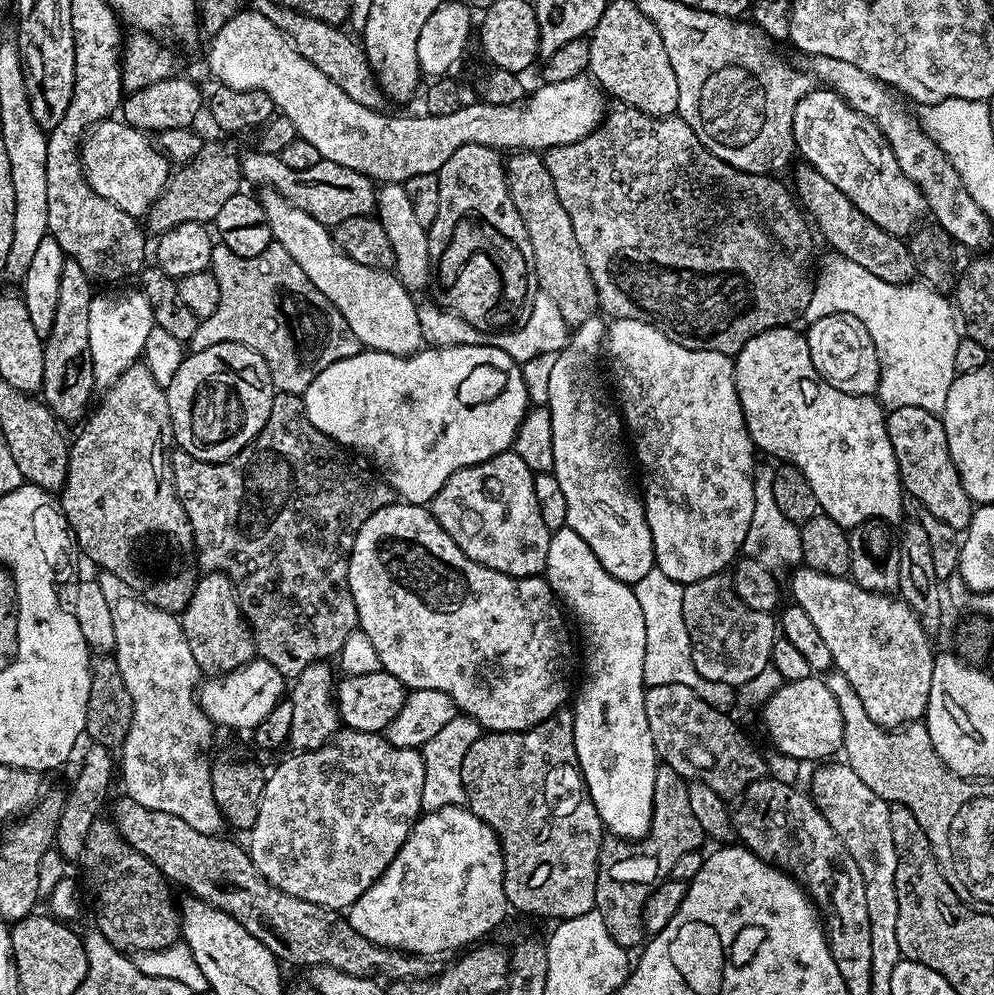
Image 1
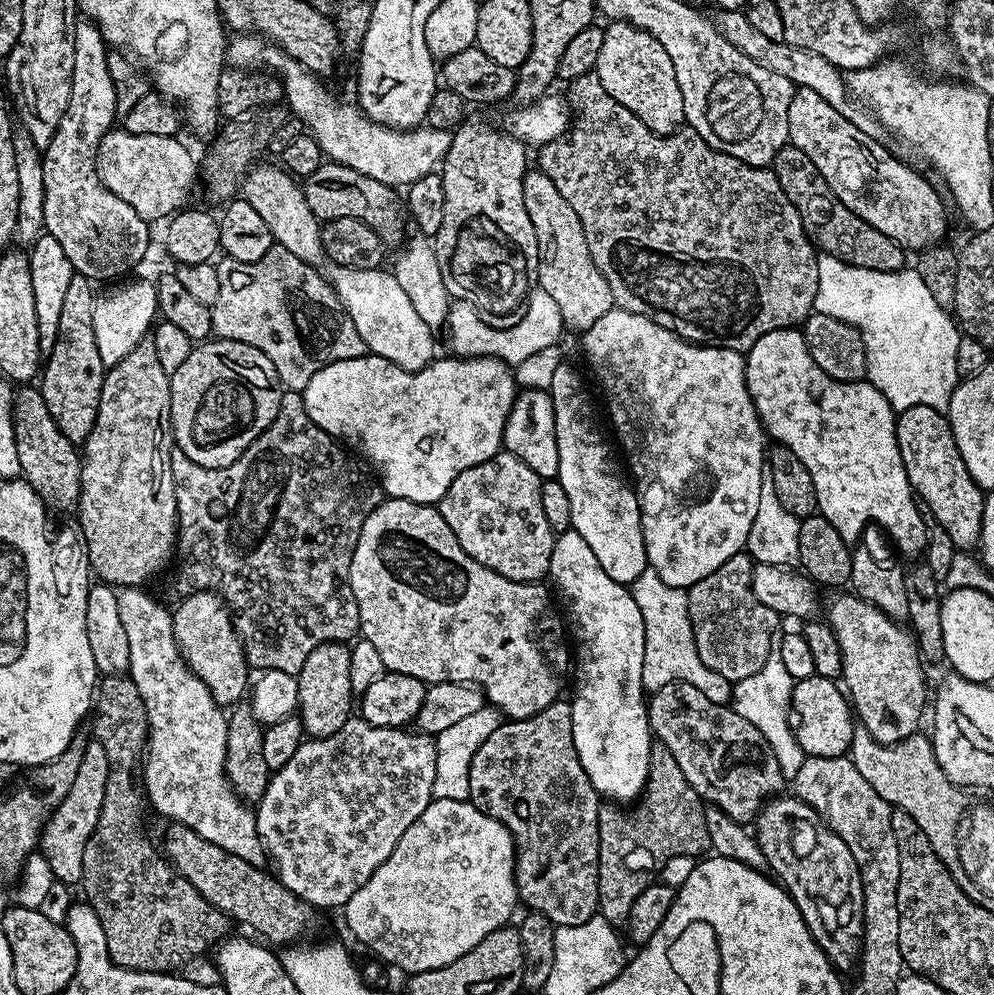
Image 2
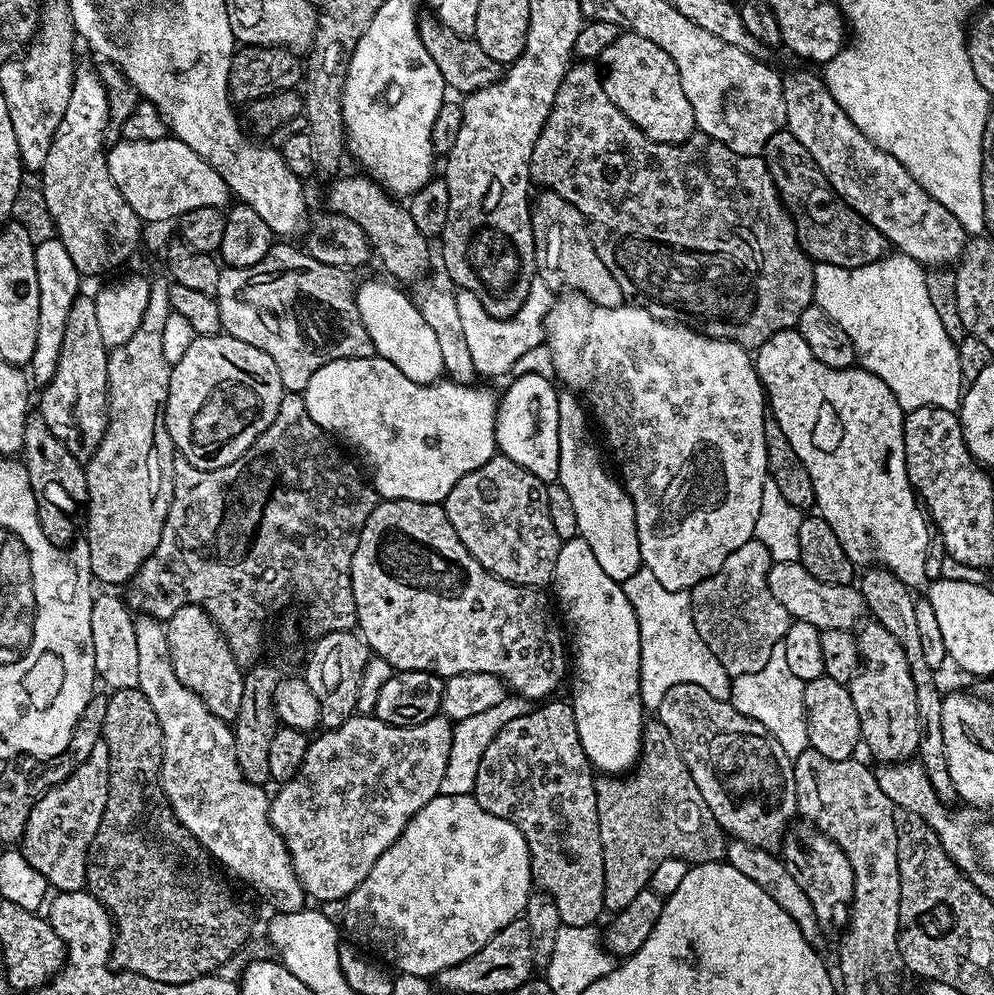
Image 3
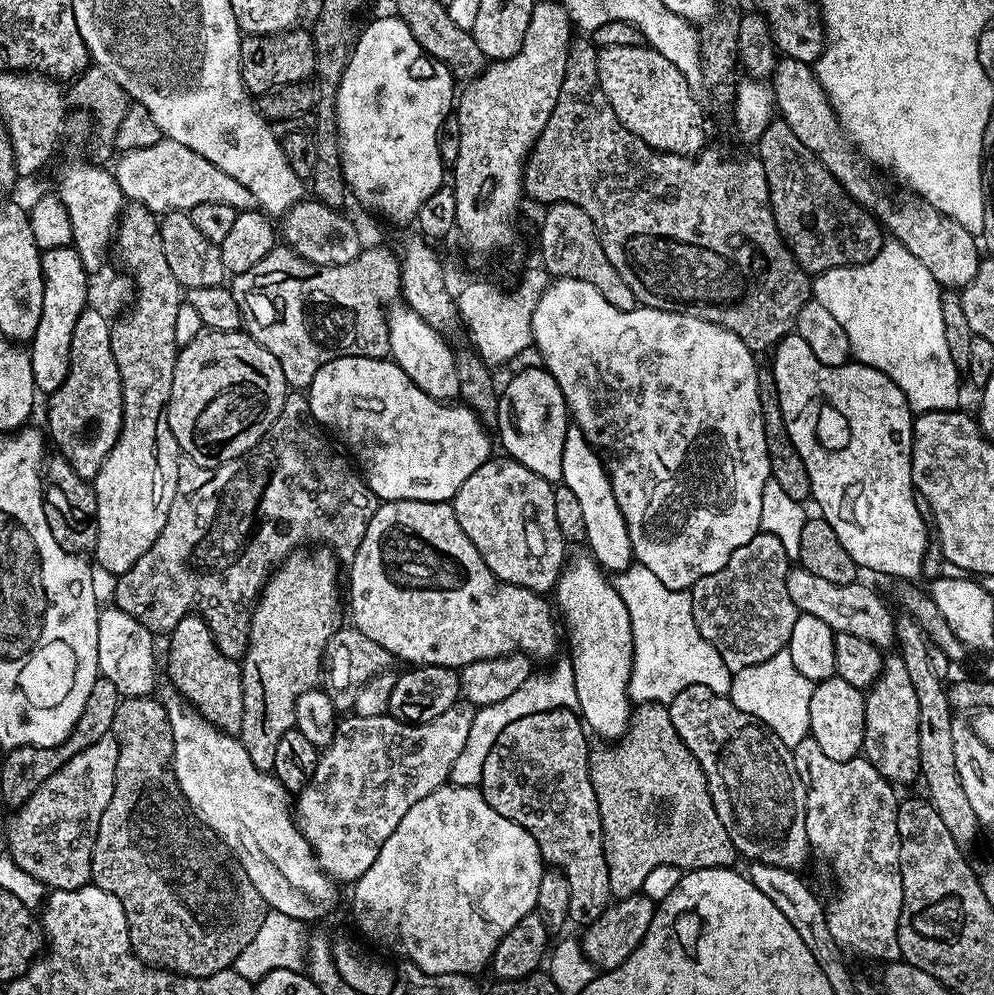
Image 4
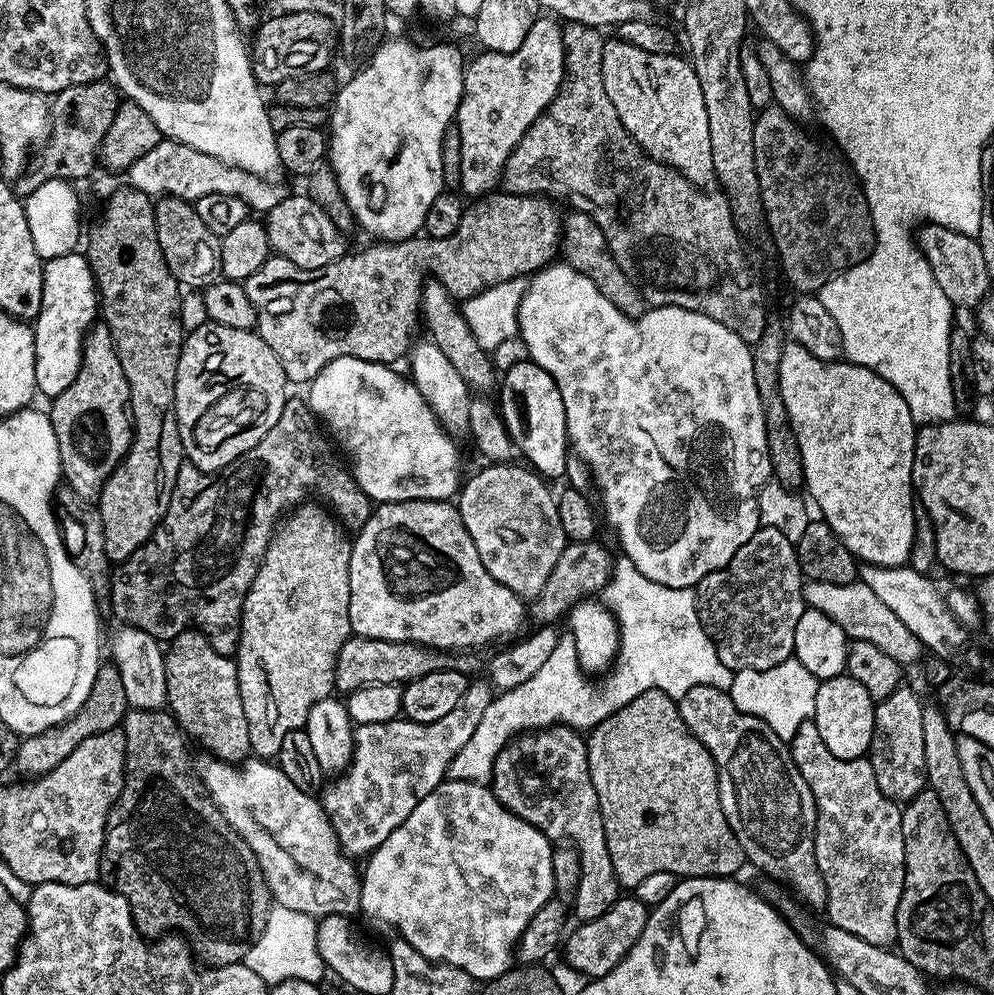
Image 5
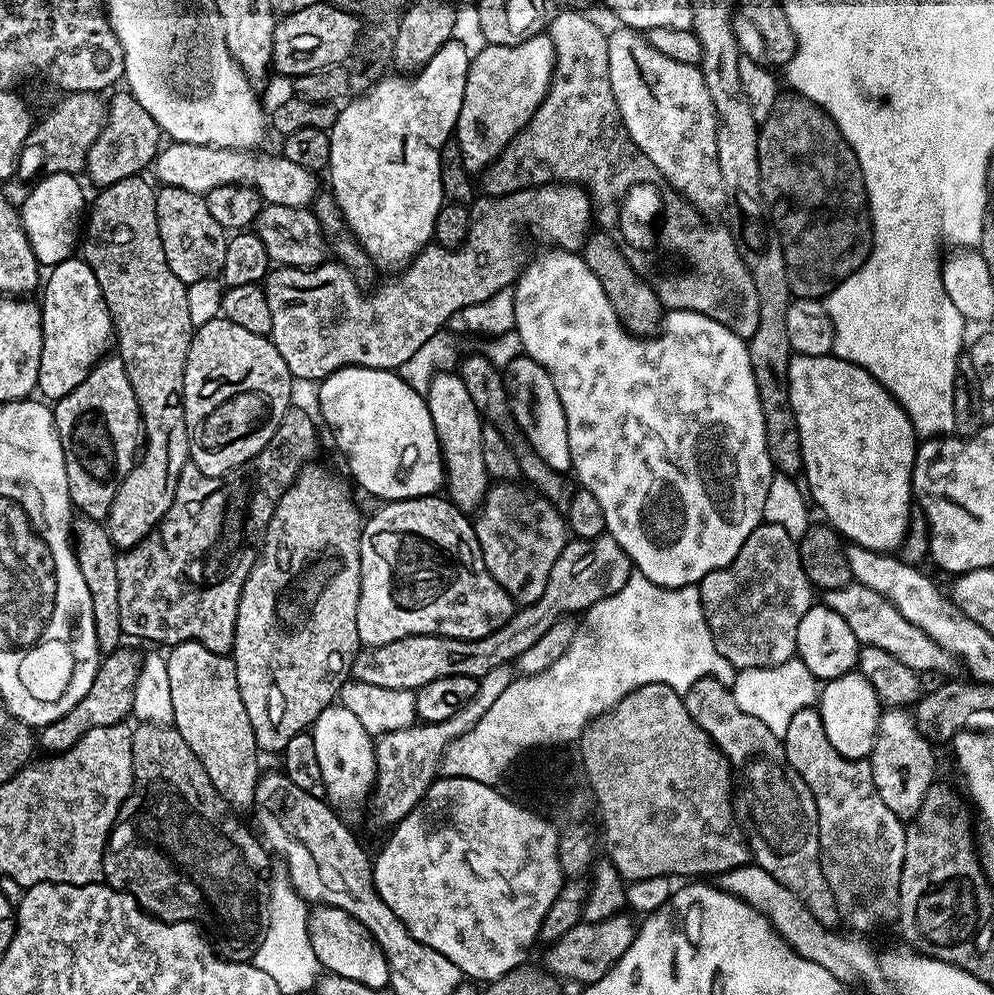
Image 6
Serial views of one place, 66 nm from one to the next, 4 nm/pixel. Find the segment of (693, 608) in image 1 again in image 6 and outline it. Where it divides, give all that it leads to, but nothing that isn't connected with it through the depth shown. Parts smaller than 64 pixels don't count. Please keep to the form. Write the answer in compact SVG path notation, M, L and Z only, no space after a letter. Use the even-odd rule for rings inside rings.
M762 522L746 538L742 549L725 567L711 571L698 585L704 617L718 652L737 671L776 667L795 657L798 625L814 603L814 587L808 581L799 558L797 541L786 528Z

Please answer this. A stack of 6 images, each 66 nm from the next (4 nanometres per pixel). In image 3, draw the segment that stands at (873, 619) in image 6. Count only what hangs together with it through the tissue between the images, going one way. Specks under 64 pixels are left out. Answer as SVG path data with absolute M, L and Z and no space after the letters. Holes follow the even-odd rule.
M799 562L773 563L772 568L769 570L768 588L770 594L786 608L792 620L810 622L810 626L821 630L826 628L847 628L852 630L865 619L863 616L866 616L864 599L859 587L852 584L831 585L820 582L808 570L804 569Z

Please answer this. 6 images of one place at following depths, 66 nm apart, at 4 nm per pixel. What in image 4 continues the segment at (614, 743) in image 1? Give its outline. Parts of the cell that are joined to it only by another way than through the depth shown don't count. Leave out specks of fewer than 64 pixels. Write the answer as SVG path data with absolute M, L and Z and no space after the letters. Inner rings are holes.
M591 555L576 556L565 563L560 578L554 589L555 603L558 605L562 624L568 627L568 644L572 647L570 659L572 673L574 674L574 686L578 694L576 708L582 717L589 733L601 736L601 741L616 742L624 735L628 728L630 715L630 701L628 698L628 683L632 673L632 627L630 626L630 614L626 610L626 602L618 594L615 583L610 582L599 564Z

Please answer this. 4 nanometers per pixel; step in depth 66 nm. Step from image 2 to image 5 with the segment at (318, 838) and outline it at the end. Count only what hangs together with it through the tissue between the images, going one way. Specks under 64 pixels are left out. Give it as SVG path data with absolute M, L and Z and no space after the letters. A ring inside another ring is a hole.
M469 683L462 702L458 702L450 714L438 718L438 722L419 724L397 718L390 722L355 725L351 761L322 792L324 812L336 831L337 842L349 857L364 858L382 846L382 842L410 818L410 810L444 783L454 754L466 746L470 734L474 734L478 722L482 722L486 706L490 706L494 692L484 684Z

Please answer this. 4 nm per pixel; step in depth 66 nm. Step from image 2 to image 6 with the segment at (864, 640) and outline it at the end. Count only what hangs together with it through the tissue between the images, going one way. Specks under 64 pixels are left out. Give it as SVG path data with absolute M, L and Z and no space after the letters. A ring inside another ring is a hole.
M892 706L881 711L870 763L874 786L882 802L886 802L886 806L890 806L896 816L915 816L918 806L922 806L922 798L926 798L926 790L930 790L930 786L937 779L936 756L932 753L932 748L933 741L927 740L917 730L913 713L907 707Z

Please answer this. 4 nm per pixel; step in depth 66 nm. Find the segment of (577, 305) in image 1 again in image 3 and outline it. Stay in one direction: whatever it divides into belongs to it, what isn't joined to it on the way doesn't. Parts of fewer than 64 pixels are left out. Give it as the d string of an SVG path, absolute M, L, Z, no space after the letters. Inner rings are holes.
M547 190L541 191L539 194L541 196L537 200L535 197L530 204L532 210L532 233L538 237L536 242L536 266L539 279L544 280L548 288L578 292L587 300L593 300L594 303L603 308L621 307L625 303L622 286L618 286L618 281L614 278L614 274L610 274L610 270L606 270L602 258L598 258L598 250L594 250L590 225L584 219L583 214L570 202L566 202L566 198L562 198L558 194Z

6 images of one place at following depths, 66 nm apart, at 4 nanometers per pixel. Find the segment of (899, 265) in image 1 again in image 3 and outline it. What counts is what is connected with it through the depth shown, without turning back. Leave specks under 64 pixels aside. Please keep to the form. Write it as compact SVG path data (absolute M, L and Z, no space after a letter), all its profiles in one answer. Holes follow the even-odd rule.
M787 130L774 134L774 138L766 142L762 155L774 178L780 201L792 215L798 242L811 260L820 266L861 268L884 259L890 248L887 238L835 192L814 158L810 158L806 146L802 146L794 134Z

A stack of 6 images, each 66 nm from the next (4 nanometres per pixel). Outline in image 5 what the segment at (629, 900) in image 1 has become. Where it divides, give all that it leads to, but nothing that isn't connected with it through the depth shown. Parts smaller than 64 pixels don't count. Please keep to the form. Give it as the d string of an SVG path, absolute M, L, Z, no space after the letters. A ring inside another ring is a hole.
M646 690L646 694L638 694L634 702L622 706L612 716L607 716L597 728L591 729L587 733L586 743L588 746L588 765L590 766L590 778L594 782L594 794L598 794L598 806L602 810L602 826L606 834L606 850L610 850L610 862L614 866L616 880L624 890L635 890L638 882L642 878L647 878L650 874L659 872L675 872L677 877L684 878L687 876L723 876L732 878L737 875L736 871L740 867L745 867L744 851L734 838L734 830L726 822L722 814L722 802L718 794L718 772L716 763L712 756L698 742L698 738L682 722L679 703L673 697L666 695L662 690Z

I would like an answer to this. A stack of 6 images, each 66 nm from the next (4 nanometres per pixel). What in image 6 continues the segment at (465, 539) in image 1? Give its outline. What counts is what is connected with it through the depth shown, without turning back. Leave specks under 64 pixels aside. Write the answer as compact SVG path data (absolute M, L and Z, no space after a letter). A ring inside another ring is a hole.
M496 482L484 493L474 527L486 570L508 591L517 605L533 604L546 590L546 578L568 544L570 533L561 509L531 487Z

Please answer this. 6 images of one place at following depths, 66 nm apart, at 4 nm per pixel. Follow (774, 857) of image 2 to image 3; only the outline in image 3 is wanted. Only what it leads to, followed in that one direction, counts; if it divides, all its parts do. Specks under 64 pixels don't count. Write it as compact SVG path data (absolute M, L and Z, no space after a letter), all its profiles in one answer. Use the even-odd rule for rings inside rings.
M807 822L798 824L789 827L782 841L782 859L786 870L814 906L821 929L831 934L835 928L843 929L848 923L854 898L854 870L850 866L850 858L842 854L842 850L825 832Z

